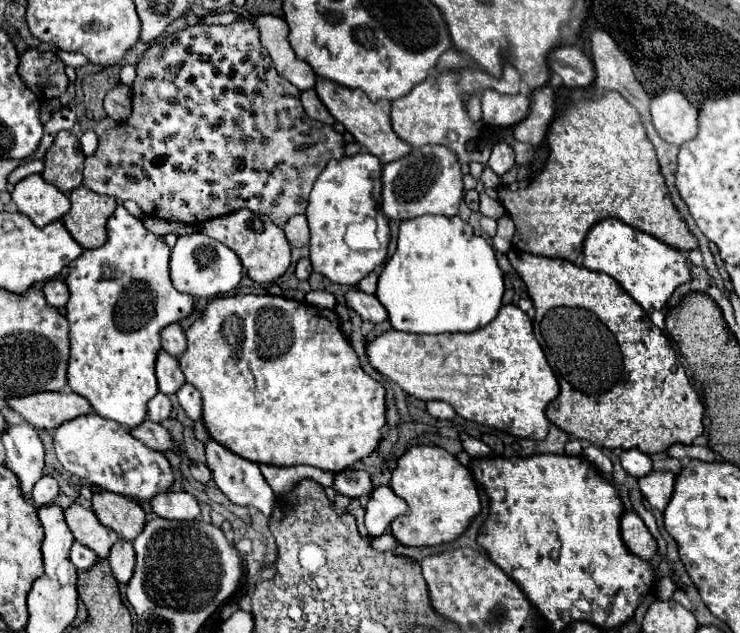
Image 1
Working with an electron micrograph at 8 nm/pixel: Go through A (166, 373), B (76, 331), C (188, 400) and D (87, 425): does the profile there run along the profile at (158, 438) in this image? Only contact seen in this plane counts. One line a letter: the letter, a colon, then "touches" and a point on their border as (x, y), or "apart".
A: apart
B: touches (138, 425)
C: apart
D: touches (145, 443)

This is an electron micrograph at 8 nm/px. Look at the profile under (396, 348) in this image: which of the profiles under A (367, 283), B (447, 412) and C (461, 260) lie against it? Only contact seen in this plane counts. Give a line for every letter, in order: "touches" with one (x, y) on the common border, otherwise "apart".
A: apart
B: touches (446, 403)
C: touches (448, 332)

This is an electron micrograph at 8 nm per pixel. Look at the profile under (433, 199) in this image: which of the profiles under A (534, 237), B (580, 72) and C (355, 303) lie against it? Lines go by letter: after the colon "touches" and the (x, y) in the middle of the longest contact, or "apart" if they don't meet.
A: apart
B: apart
C: apart

